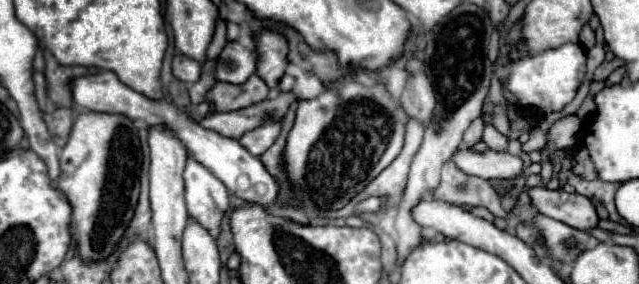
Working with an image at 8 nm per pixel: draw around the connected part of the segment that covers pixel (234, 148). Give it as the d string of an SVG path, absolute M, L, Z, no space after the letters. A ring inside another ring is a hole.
M99 72L99 74L73 78L71 80L71 94L73 94L73 102L77 106L85 108L85 110L109 112L109 114L125 114L131 120L141 118L147 126L165 124L187 146L189 154L197 162L207 166L237 198L247 200L247 202L259 202L259 204L265 204L265 206L277 204L277 200L279 200L279 182L275 182L275 178L271 178L271 174L267 174L267 168L263 166L263 162L259 162L259 156L253 156L247 148L243 148L233 138L225 138L221 134L215 134L213 130L201 128L193 120L193 116L179 110L173 102L149 100L143 94L139 94L139 92L131 90L129 86L125 86L123 82L119 82L119 78L113 72Z

